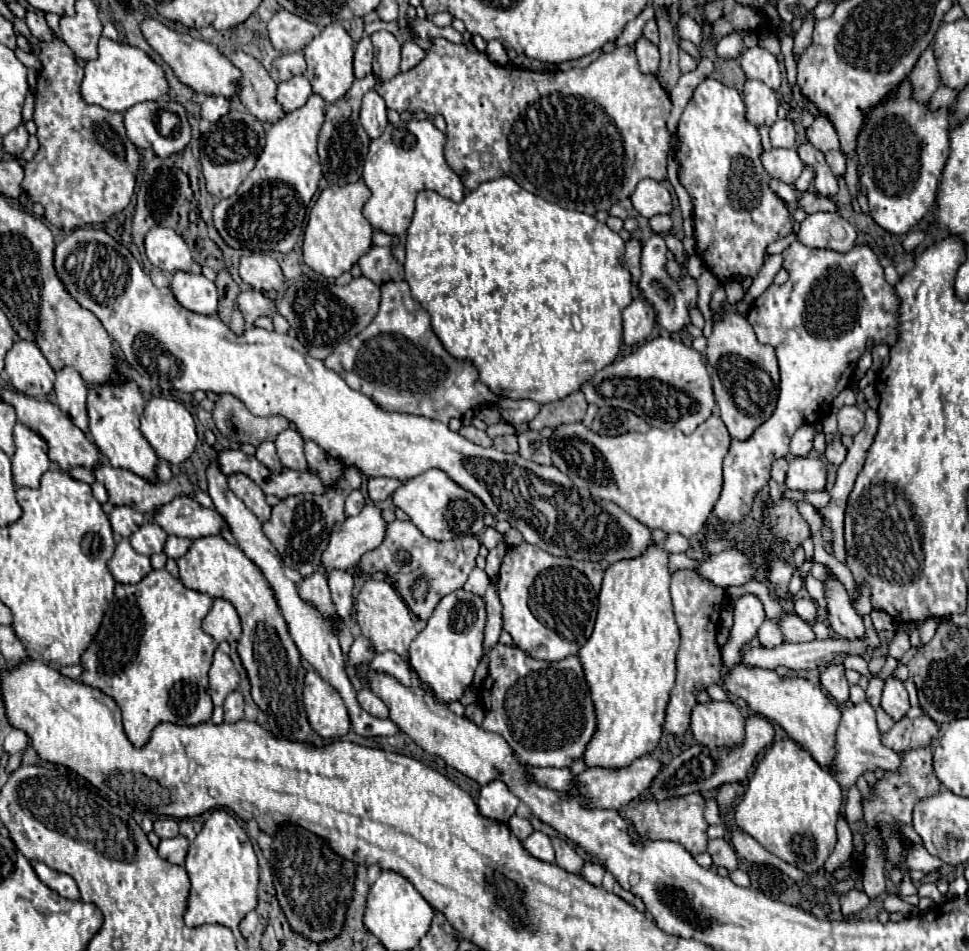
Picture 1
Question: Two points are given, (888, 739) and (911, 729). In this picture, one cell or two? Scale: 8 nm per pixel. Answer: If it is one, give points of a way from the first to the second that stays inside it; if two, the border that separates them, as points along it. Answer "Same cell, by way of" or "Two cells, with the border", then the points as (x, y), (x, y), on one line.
Same cell, by way of (904, 723)

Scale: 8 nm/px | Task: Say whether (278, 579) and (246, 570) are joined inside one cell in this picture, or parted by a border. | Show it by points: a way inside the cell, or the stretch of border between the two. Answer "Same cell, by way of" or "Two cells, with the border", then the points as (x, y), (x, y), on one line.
Two cells, with the border (237, 544), (243, 550), (243, 553), (257, 565), (265, 579), (269, 582), (290, 633)

